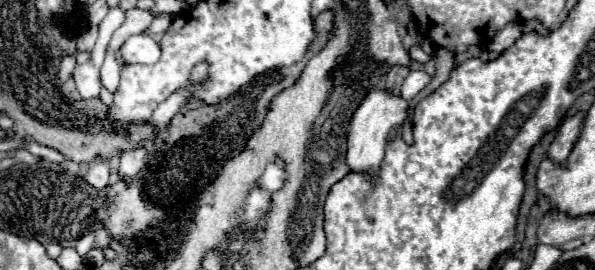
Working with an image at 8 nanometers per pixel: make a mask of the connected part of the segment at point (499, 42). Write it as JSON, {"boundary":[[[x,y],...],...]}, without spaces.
{"boundary":[[[508,22],[488,44],[488,50],[496,52],[496,54],[502,54],[506,48],[510,48],[518,38],[520,38],[522,30],[520,30],[520,24],[518,22]]]}

